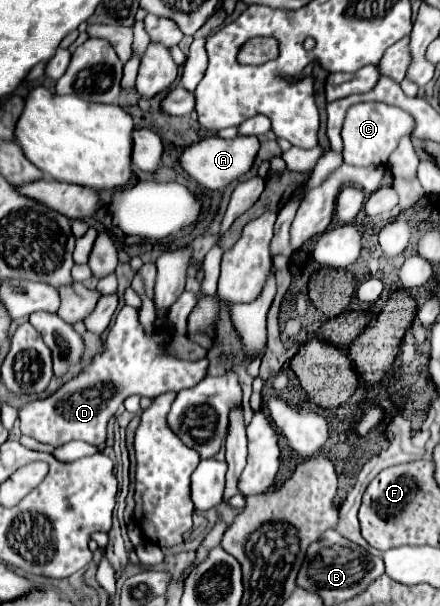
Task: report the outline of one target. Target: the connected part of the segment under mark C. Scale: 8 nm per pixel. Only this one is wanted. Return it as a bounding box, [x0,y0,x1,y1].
[341,103,415,167]

